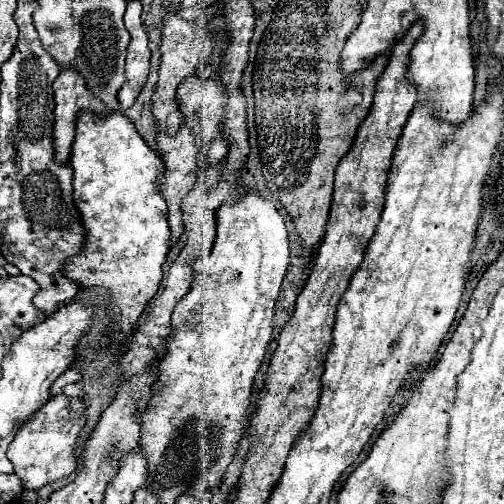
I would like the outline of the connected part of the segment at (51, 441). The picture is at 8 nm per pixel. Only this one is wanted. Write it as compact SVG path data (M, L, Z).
M56 394L50 402L14 436L8 446L8 460L14 464L14 474L22 480L28 490L38 490L54 480L60 480L76 470L76 442L86 424L86 414L80 398L68 398L66 394Z

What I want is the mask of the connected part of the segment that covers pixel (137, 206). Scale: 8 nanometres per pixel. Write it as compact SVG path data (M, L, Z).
M114 110L102 116L80 112L76 116L76 138L72 144L70 166L74 170L74 202L82 214L86 228L86 250L68 260L64 274L76 280L82 288L102 286L114 296L114 338L122 338L132 330L148 300L156 294L162 280L162 264L170 250L170 226L166 220L166 202L160 194L160 174L164 164L160 156L136 134L136 126L122 112Z

